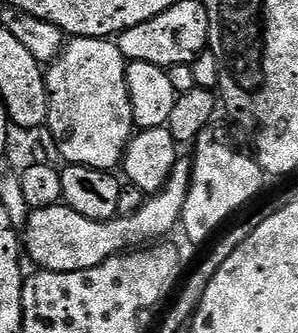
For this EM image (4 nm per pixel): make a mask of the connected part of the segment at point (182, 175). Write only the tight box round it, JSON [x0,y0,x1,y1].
[22,161,192,271]

